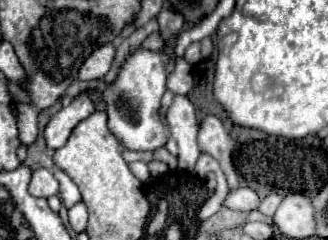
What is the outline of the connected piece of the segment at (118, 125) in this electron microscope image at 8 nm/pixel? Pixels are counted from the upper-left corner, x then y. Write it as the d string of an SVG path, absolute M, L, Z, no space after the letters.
M144 47L132 49L116 79L100 91L100 99L106 105L108 129L110 133L130 151L152 151L164 147L168 139L168 129L164 125L164 115L160 113L160 99L166 91L166 55L158 51L148 51Z

